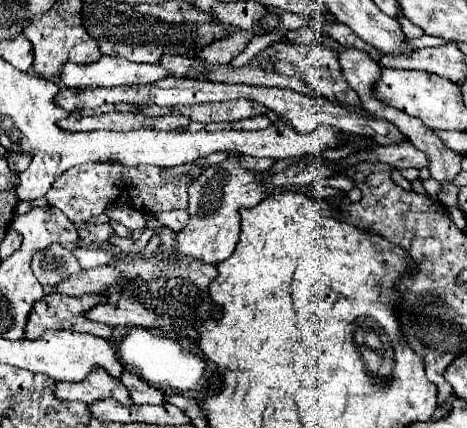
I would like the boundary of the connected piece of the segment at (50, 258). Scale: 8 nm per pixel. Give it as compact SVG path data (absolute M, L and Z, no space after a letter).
M52 244L46 250L34 254L32 270L44 288L54 288L60 280L68 278L70 274L78 274L82 268L78 266L76 258L70 254L68 248Z

